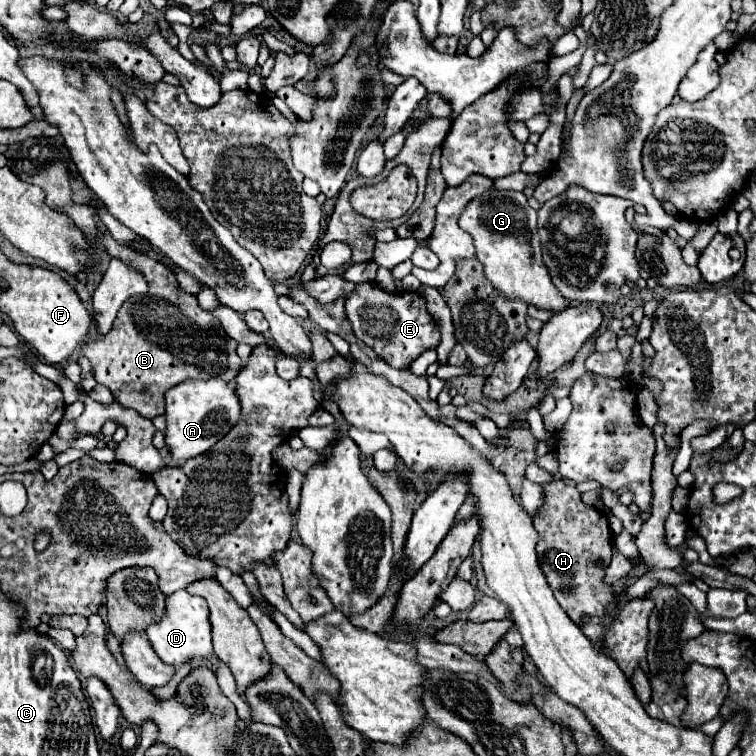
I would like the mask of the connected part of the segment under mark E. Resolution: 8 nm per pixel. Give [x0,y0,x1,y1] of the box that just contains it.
[345,283,441,369]

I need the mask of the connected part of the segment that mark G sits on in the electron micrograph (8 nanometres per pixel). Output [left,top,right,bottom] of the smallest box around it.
[459,187,567,311]

